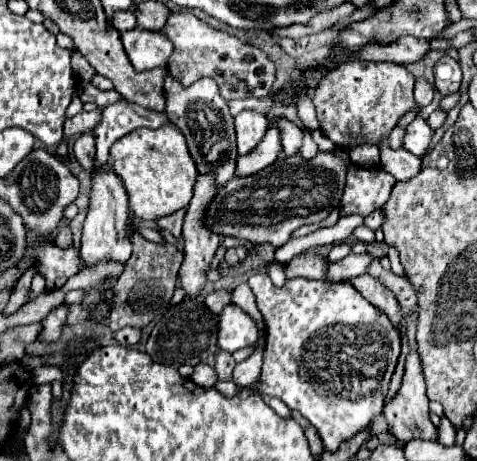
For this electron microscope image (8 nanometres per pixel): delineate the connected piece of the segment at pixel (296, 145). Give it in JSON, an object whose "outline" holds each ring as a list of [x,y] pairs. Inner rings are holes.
{"outline":[[[278,117],[278,127],[282,133],[282,145],[284,145],[284,155],[298,155],[302,147],[302,131],[288,119]]]}

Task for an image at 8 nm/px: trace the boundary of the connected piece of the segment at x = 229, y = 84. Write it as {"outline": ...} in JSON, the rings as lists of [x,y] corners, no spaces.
{"outline":[[[182,11],[172,13],[164,35],[174,43],[174,53],[168,59],[168,71],[184,85],[192,85],[200,77],[216,79],[220,87],[220,95],[226,101],[232,99],[262,99],[272,95],[272,83],[276,79],[276,67],[272,59],[258,47],[240,41],[236,35],[220,31],[196,15]]]}

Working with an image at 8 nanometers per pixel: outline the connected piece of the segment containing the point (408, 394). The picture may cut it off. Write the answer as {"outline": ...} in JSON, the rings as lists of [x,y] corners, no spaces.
{"outline":[[[418,353],[408,355],[406,371],[404,371],[404,377],[402,377],[402,387],[400,387],[398,395],[392,399],[392,403],[384,407],[384,415],[386,415],[386,421],[388,421],[390,433],[402,443],[408,443],[412,439],[438,441],[438,431],[432,425],[430,413],[428,413],[428,397],[426,397],[426,389],[424,389],[424,375],[422,375],[422,365],[420,365],[420,359],[418,359]]]}

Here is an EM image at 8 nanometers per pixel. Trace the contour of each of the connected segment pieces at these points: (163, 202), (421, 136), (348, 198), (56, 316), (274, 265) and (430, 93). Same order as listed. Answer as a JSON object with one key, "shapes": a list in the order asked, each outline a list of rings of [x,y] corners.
{"shapes":[[[[172,125],[158,129],[136,129],[116,141],[110,149],[114,173],[124,181],[130,197],[130,209],[138,219],[160,219],[184,209],[192,199],[198,169],[188,153],[184,135]]],[[[420,115],[406,127],[406,135],[404,135],[404,149],[408,149],[410,153],[414,153],[416,157],[422,157],[434,137],[434,129],[428,125],[426,119],[422,119]]],[[[348,165],[346,187],[342,195],[342,215],[358,213],[362,217],[380,209],[394,187],[396,179],[386,173],[380,165],[376,167],[358,167]]],[[[60,303],[60,305],[56,305],[56,307],[40,321],[42,329],[40,329],[40,333],[38,333],[38,339],[40,339],[44,345],[52,345],[52,343],[56,343],[56,341],[60,339],[62,327],[66,325],[68,311],[70,311],[70,305]]],[[[270,261],[270,263],[266,263],[264,265],[264,269],[268,271],[268,277],[272,279],[272,283],[274,285],[284,285],[284,281],[286,281],[286,275],[284,275],[284,265],[280,263],[280,261]]],[[[416,79],[416,87],[414,87],[414,99],[416,99],[416,103],[420,105],[420,107],[426,107],[426,105],[430,105],[432,103],[432,99],[434,99],[434,87],[432,87],[432,83],[428,83],[426,79]]]]}

